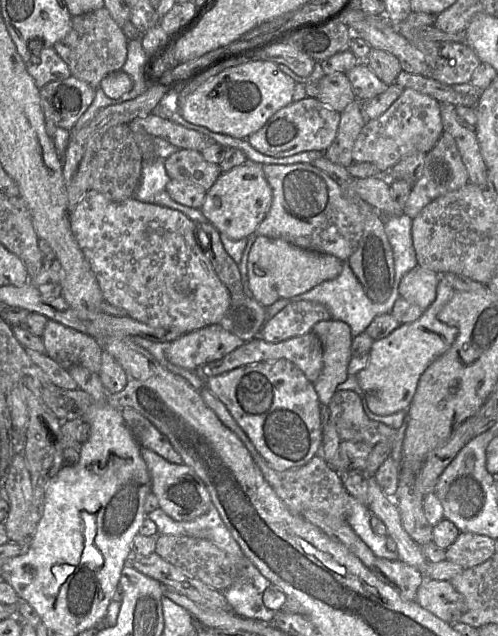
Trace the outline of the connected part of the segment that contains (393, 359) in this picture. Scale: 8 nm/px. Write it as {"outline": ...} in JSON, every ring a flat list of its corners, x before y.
{"outline":[[440,275,436,298,424,310,422,316,413,323,401,324,388,336,373,342,369,351,369,362,367,366,355,375,360,388,364,392,366,405,371,412,377,415,391,415,399,411,406,411,415,394,421,375,437,358,451,348,458,335,458,329,441,322,437,315,453,297,454,293,455,289,443,275]]}

